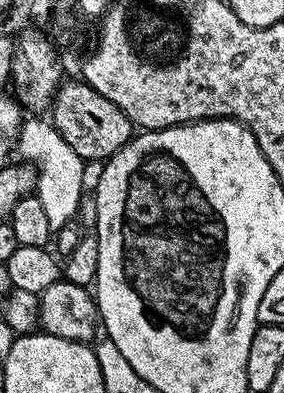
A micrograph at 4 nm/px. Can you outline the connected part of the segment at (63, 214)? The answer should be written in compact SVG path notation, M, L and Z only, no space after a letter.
M31 114L24 119L19 127L17 152L28 164L34 164L38 170L38 178L34 188L34 195L41 198L41 207L49 218L49 226L58 230L61 226L72 223L81 211L79 203L85 199L83 190L83 166L85 161L61 138L54 123L39 114Z

